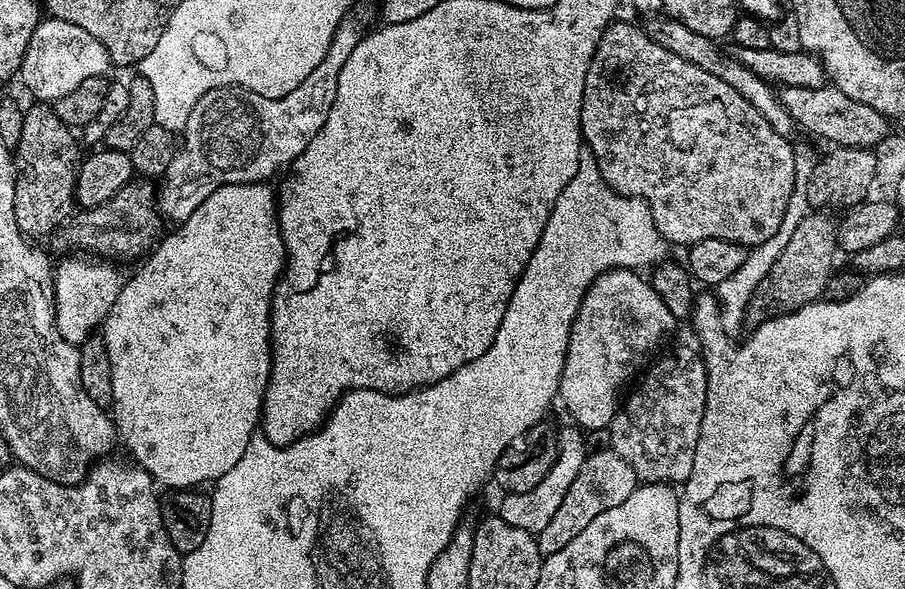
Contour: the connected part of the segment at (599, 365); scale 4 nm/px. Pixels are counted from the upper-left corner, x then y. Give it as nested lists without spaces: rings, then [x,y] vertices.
[[[631,268],[603,272],[586,290],[578,306],[568,339],[558,400],[584,430],[611,425],[622,407],[626,389],[641,375],[642,366],[661,351],[660,343],[678,326],[678,319],[666,310],[666,302],[640,276],[643,275]]]

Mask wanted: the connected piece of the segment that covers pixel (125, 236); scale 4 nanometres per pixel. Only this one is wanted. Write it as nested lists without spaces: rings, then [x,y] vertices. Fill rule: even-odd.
[[[133,182],[122,186],[122,190],[118,190],[110,202],[102,202],[102,206],[77,211],[70,220],[72,229],[68,232],[69,242],[77,244],[80,247],[77,249],[93,257],[107,258],[113,262],[132,260],[135,256],[143,257],[151,252],[162,236],[162,217],[157,211],[157,201],[140,192],[138,184]]]

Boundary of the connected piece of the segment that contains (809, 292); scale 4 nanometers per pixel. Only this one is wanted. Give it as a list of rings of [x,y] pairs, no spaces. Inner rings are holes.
[[[812,210],[808,213],[797,230],[785,243],[776,260],[768,264],[770,274],[762,280],[754,298],[748,303],[747,323],[755,326],[763,324],[773,316],[784,316],[788,312],[796,312],[808,304],[815,304],[824,296],[826,286],[837,267],[838,245],[836,242],[837,221],[831,220],[824,210]]]

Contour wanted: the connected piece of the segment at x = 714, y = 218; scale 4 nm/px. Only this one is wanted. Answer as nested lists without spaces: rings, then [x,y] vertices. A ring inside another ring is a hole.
[[[613,22],[602,34],[602,38],[596,43],[594,58],[590,58],[590,70],[586,70],[586,86],[582,90],[582,110],[580,111],[580,135],[587,151],[596,160],[598,170],[605,182],[620,193],[621,196],[638,196],[648,204],[650,214],[654,218],[654,226],[658,226],[660,236],[669,245],[684,244],[691,246],[706,239],[722,239],[734,244],[743,244],[745,248],[752,250],[754,246],[762,246],[768,239],[774,238],[777,225],[774,218],[780,218],[790,202],[791,192],[795,188],[795,160],[797,149],[792,146],[788,136],[778,134],[754,110],[734,86],[726,86],[722,78],[702,70],[694,62],[686,62],[686,58],[678,58],[678,54],[670,54],[658,42],[654,42],[644,33],[643,27],[632,24],[620,24]]]

